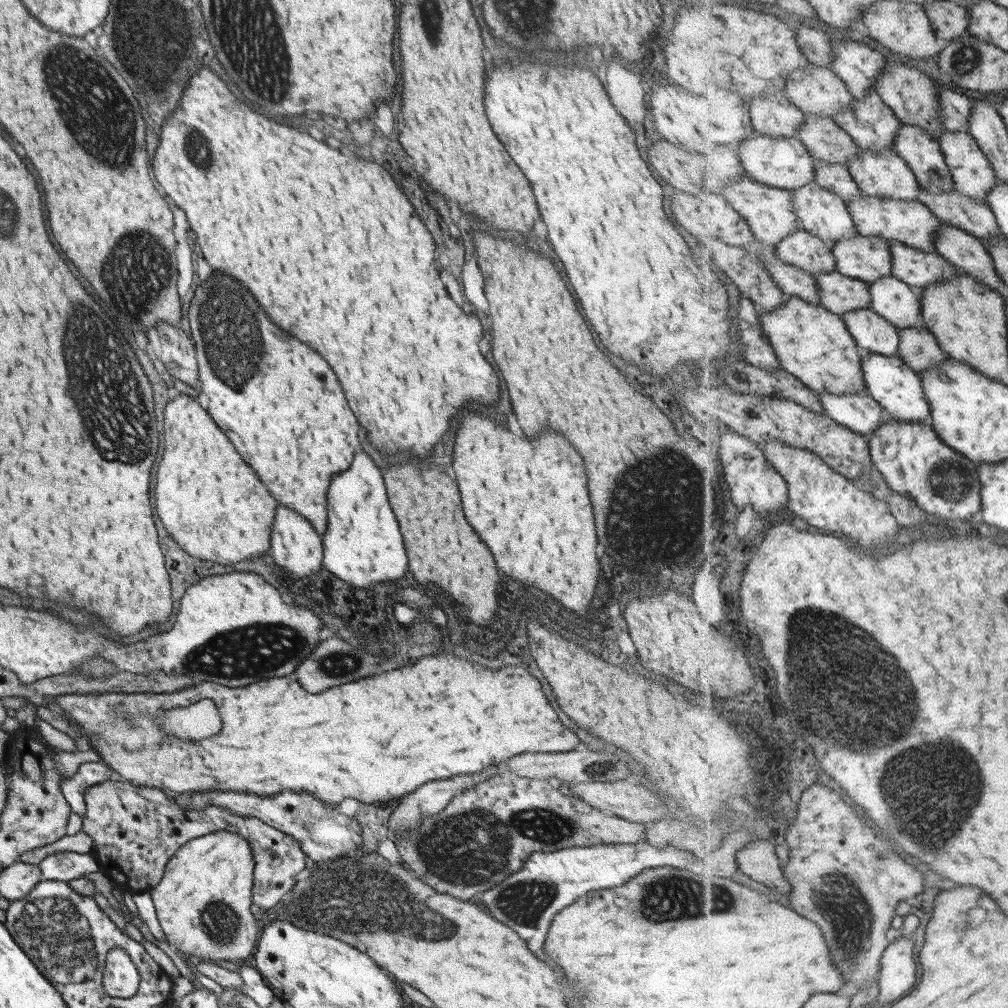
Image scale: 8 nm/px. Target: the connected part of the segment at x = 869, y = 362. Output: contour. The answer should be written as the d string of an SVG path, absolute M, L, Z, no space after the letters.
M871 353L863 359L868 393L886 409L891 418L901 422L929 422L933 408L921 374L899 357Z

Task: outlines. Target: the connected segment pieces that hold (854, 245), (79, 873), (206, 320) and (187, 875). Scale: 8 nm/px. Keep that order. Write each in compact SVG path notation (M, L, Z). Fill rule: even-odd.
M859 233L854 238L841 240L833 250L842 274L871 285L893 274L895 254L885 238Z
M76 852L50 854L38 865L44 881L68 882L82 878L85 874L100 871L100 865L96 862L94 855Z
M212 272L196 286L194 304L190 306L190 326L199 366L200 390L208 396L208 414L236 446L244 462L254 468L278 504L304 516L312 528L324 536L328 524L330 480L334 474L348 470L356 450L360 450L360 426L346 404L338 378L332 374L324 358L300 340L288 338L288 334L268 320L258 302L238 282L222 276L222 272Z
M216 832L190 840L167 862L160 882L149 891L155 906L157 920L165 940L197 962L220 960L245 960L251 958L256 938L261 930L251 914L253 870L252 847L240 835L230 832Z

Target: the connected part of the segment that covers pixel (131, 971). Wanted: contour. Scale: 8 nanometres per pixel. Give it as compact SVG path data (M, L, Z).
M122 947L108 951L102 982L104 993L111 997L130 998L137 993L140 984L139 970Z

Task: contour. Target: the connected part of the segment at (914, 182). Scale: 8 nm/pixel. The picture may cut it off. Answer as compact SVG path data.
M894 147L881 150L881 152L863 149L861 155L851 160L848 167L865 194L898 200L917 200L920 196L921 184L915 170L905 158L899 155Z

